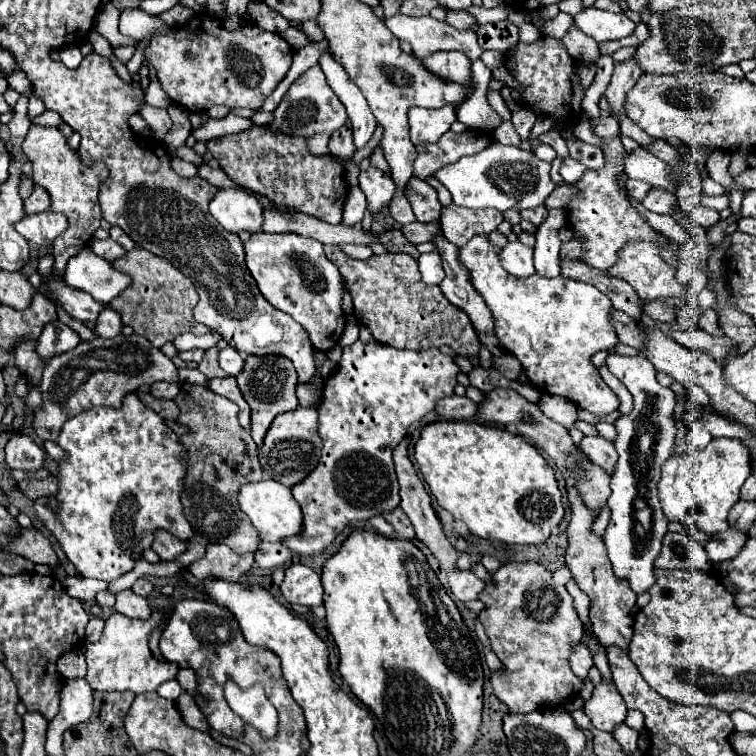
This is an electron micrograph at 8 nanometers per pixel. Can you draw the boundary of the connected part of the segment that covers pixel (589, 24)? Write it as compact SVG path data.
M586 8L578 16L574 16L574 24L596 42L620 40L624 36L630 36L636 28L636 24L624 12L612 14L598 8Z

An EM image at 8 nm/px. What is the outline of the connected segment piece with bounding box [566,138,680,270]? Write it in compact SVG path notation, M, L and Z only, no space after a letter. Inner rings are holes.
M606 138L602 150L604 150L604 156L606 156L606 166L604 166L602 170L586 170L586 172L584 172L582 180L576 182L576 188L580 190L580 194L578 194L578 196L570 202L570 206L566 208L566 212L568 212L568 224L570 224L572 232L584 234L584 236L588 238L586 256L584 256L584 258L586 258L586 264L590 264L592 268L598 268L598 270L608 270L608 268L618 260L618 256L616 256L618 250L620 250L626 242L630 242L630 240L660 240L660 242L664 244L662 258L668 260L670 264L678 264L678 260L680 260L680 254L678 254L678 250L676 250L678 246L672 244L672 240L670 240L670 246L668 246L668 244L666 244L668 240L666 240L666 238L662 240L662 236L658 236L658 232L656 232L654 228L650 228L650 226L642 220L642 216L638 216L638 212L628 204L628 200L620 194L616 176L624 170L624 156L626 156L626 150L624 150L624 146L620 144L620 138Z

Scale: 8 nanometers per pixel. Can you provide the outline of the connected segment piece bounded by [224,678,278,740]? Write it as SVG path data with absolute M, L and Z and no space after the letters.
M228 678L224 686L224 696L230 708L250 726L254 726L264 740L278 734L278 710L270 704L260 684L250 688L238 688L234 680Z

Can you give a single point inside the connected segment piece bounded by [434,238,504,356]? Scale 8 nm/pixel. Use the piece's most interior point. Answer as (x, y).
(456, 286)

